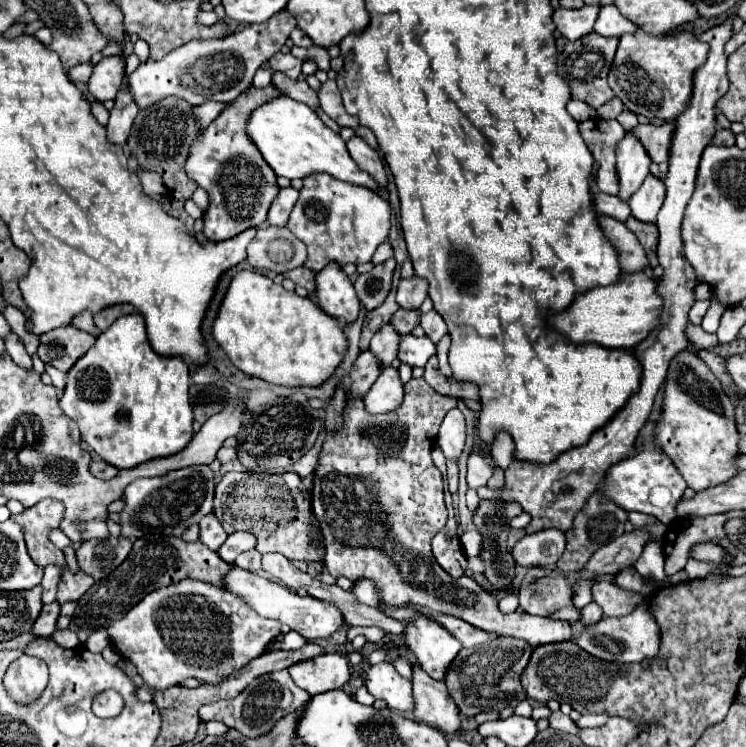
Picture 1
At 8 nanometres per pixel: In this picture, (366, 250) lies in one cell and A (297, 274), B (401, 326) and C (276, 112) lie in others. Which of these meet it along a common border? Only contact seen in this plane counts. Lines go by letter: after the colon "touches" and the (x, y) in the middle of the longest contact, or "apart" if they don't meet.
A: touches (309, 268)
B: apart
C: touches (347, 181)

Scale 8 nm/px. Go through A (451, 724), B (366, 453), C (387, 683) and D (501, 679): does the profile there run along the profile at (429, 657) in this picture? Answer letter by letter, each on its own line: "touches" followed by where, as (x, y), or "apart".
A: touches (430, 675)
B: touches (412, 605)
C: apart
D: touches (449, 664)

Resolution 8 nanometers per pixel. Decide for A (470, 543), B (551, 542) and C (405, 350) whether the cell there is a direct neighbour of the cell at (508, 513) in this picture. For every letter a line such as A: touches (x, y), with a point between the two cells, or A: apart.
A: touches (483, 540)
B: touches (512, 559)
C: apart

